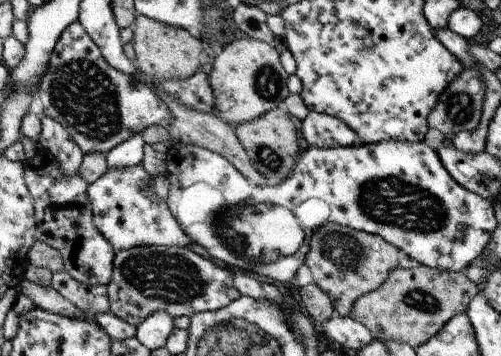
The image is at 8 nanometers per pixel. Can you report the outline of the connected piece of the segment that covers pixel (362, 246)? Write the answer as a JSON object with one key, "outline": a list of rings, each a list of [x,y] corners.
{"outline":[[[329,222],[311,234],[310,250],[305,264],[317,284],[334,304],[335,313],[344,317],[351,314],[353,304],[361,296],[377,290],[391,270],[398,265],[399,249],[382,236]]]}

